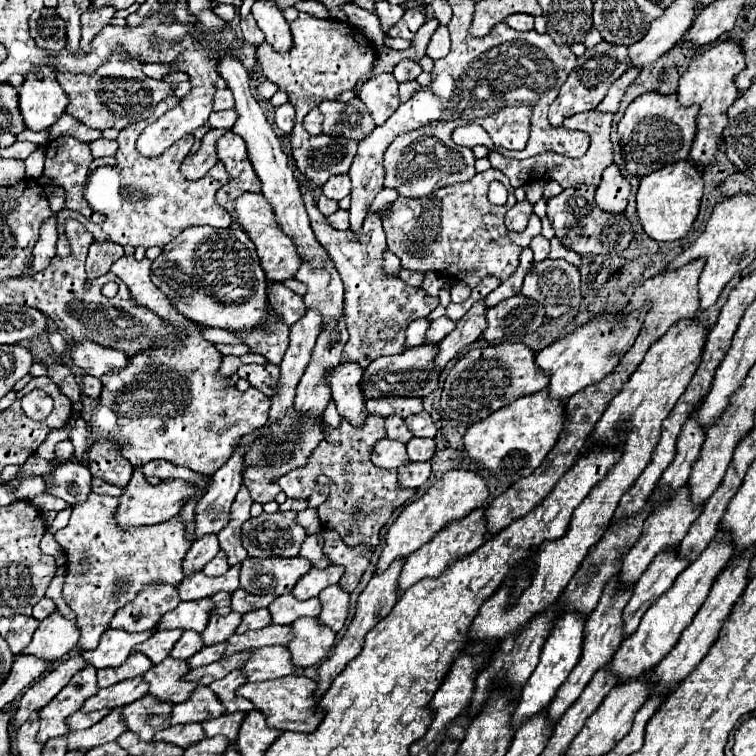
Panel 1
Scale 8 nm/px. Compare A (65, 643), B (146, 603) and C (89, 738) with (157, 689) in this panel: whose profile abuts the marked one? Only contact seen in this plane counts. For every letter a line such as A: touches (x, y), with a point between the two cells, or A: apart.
A: apart
B: apart
C: apart

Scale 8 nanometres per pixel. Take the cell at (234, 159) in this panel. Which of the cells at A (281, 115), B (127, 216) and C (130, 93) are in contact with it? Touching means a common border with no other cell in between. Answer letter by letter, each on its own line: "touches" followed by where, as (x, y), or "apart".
A: apart
B: touches (222, 187)
C: apart

